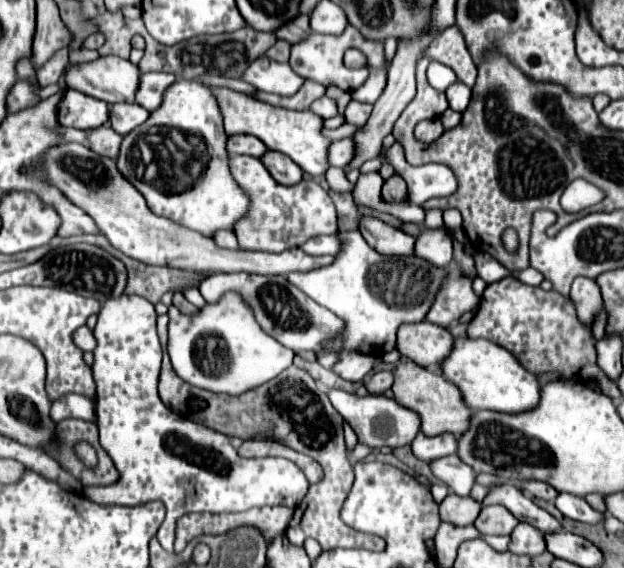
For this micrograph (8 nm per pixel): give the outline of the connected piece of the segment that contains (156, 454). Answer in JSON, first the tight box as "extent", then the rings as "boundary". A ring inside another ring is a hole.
{"extent":[84,294,310,552],"boundary":[[[134,294],[108,298],[98,314],[94,336],[98,346],[94,350],[94,380],[96,380],[96,424],[100,430],[100,444],[112,458],[120,472],[120,480],[110,486],[86,486],[84,496],[96,504],[138,506],[150,500],[160,500],[166,506],[166,518],[156,534],[164,550],[174,552],[176,524],[182,516],[192,512],[244,512],[260,506],[286,504],[296,508],[310,490],[304,472],[286,458],[242,458],[222,432],[190,422],[172,412],[158,396],[158,374],[162,362],[162,346],[156,332],[154,306]]]}

